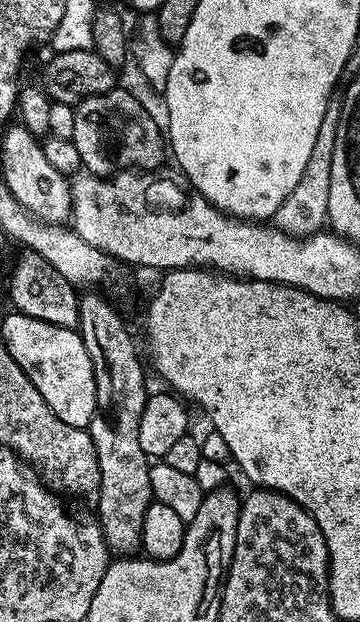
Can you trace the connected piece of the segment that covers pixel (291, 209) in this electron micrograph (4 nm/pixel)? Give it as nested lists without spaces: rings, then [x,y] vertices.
[[[334,89],[330,92],[328,106],[324,106],[324,119],[320,122],[320,130],[316,133],[316,142],[312,146],[312,155],[308,158],[308,166],[304,166],[304,174],[300,182],[296,182],[296,190],[284,198],[280,210],[272,218],[273,227],[279,228],[290,236],[310,236],[313,232],[323,231],[327,223],[328,190],[332,186],[332,150],[336,146],[336,130],[338,119],[342,113],[343,91]]]

